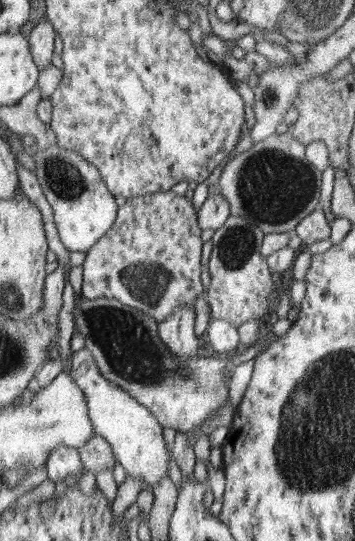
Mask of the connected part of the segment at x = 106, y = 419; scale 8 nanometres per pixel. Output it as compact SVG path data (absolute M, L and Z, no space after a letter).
M85 347L72 353L68 373L85 395L94 434L107 440L114 457L125 468L127 476L139 477L143 481L142 490L153 488L169 470L169 455L163 439L165 430L161 428L153 413L137 403L123 388L106 380L94 356Z

